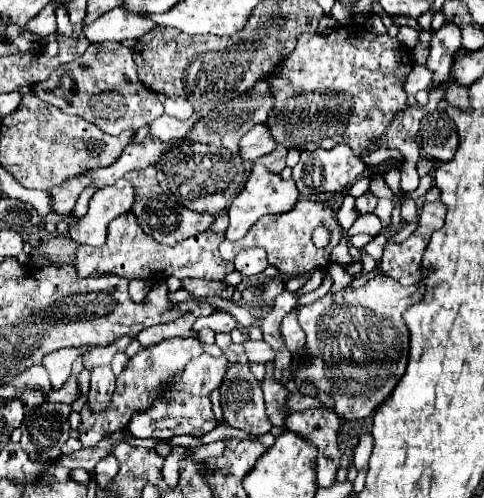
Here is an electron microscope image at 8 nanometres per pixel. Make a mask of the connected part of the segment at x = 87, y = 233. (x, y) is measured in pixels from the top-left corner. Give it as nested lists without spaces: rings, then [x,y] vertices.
[[[119,179],[115,185],[99,189],[89,201],[87,215],[69,229],[71,239],[77,243],[101,247],[105,243],[109,221],[127,213],[131,209],[131,203],[133,187],[125,179]]]

